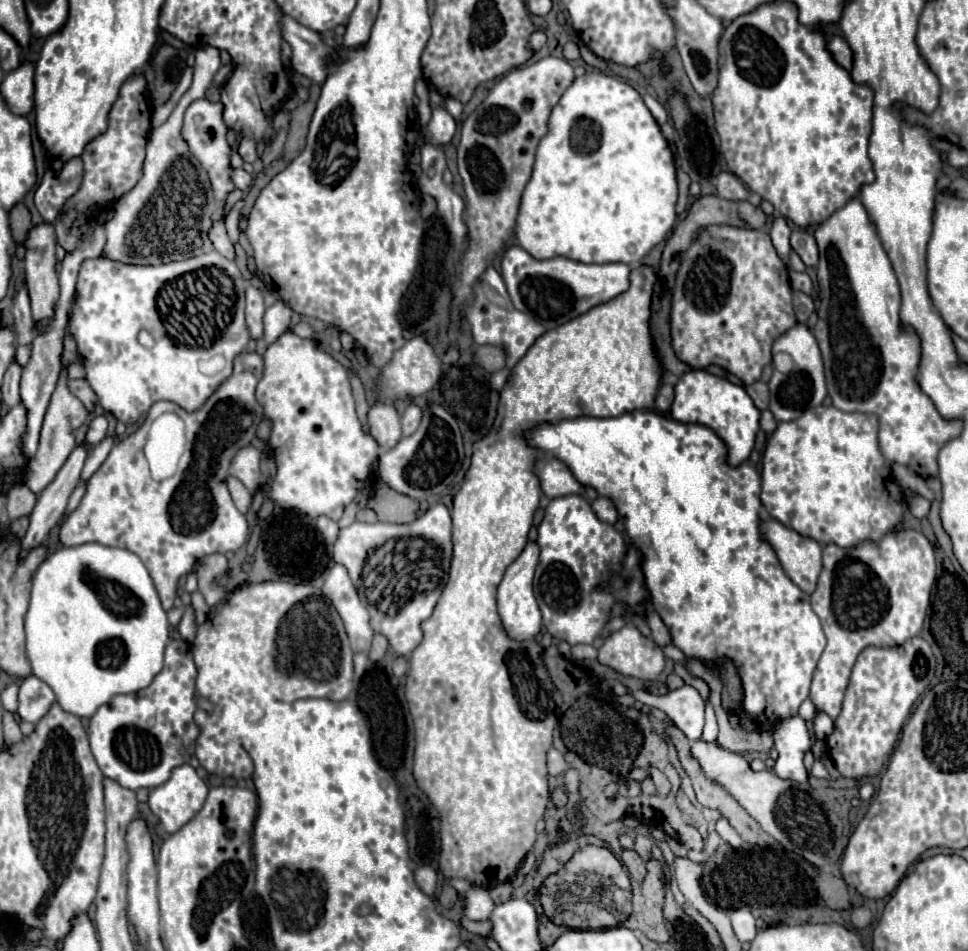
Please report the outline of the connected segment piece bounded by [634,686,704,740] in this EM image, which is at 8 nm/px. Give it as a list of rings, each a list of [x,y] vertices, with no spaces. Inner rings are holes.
[[[682,686],[666,696],[654,696],[644,690],[634,692],[636,700],[652,708],[662,710],[684,734],[688,740],[698,740],[704,728],[704,700],[692,686]]]

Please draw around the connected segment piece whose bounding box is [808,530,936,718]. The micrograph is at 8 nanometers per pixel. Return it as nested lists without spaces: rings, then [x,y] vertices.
[[[916,530],[888,532],[880,542],[862,540],[848,550],[836,544],[822,548],[822,572],[810,602],[822,622],[828,644],[814,670],[808,696],[820,712],[832,718],[840,714],[852,666],[864,648],[892,648],[920,634],[934,582],[934,548]]]

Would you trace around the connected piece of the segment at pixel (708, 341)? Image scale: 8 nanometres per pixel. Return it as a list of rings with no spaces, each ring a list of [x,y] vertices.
[[[708,226],[690,244],[676,274],[676,286],[670,308],[670,336],[678,360],[706,368],[716,364],[738,376],[744,384],[758,382],[762,368],[772,360],[772,342],[796,324],[792,310],[792,290],[788,268],[778,256],[770,234],[738,226]]]

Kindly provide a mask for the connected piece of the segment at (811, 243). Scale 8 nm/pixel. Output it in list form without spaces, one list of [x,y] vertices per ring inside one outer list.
[[[794,230],[790,236],[790,244],[800,254],[800,258],[804,260],[806,266],[818,264],[818,244],[816,244],[814,234],[810,234],[806,230]]]

